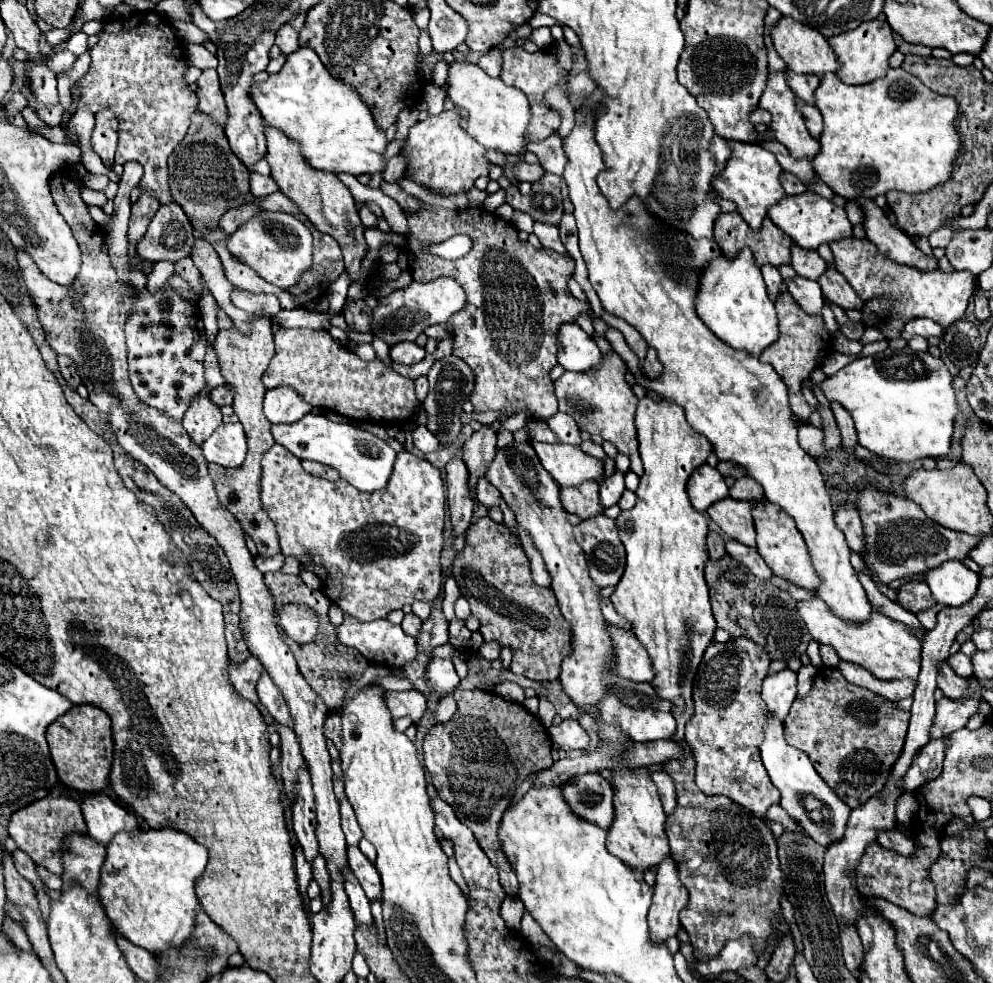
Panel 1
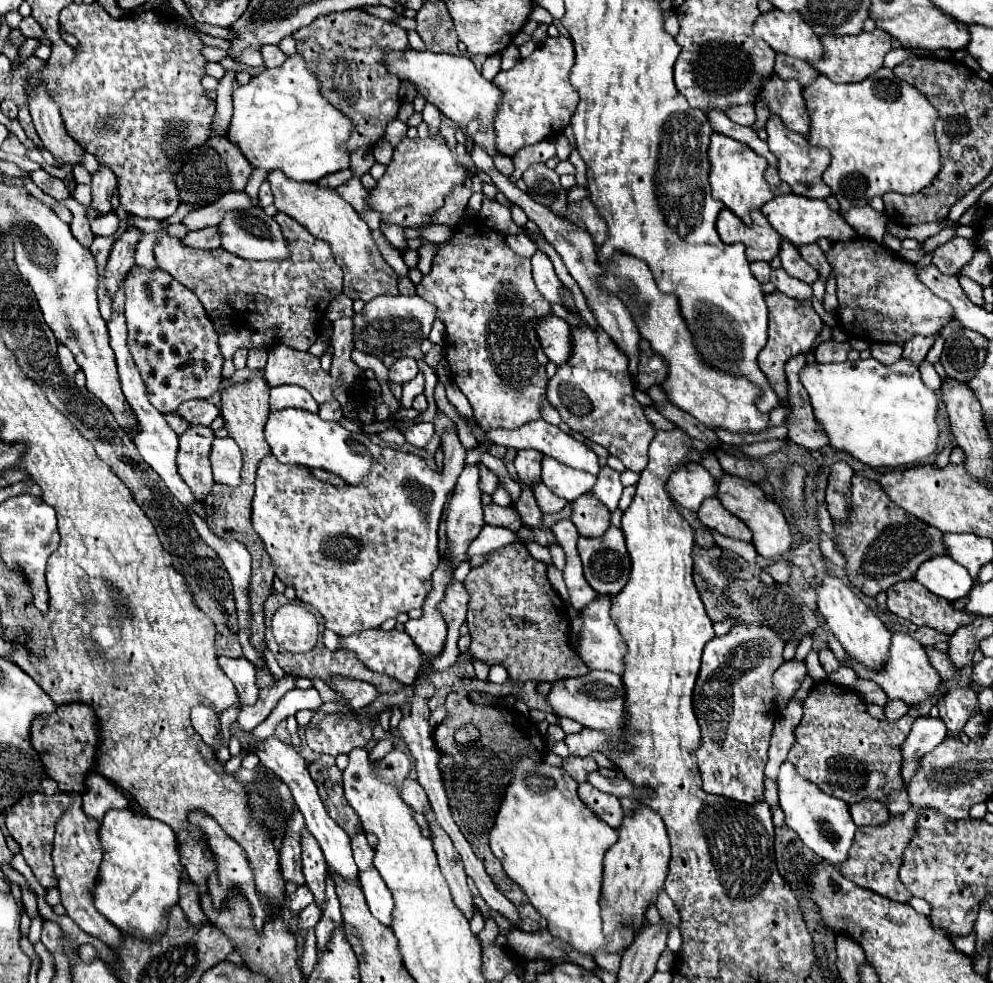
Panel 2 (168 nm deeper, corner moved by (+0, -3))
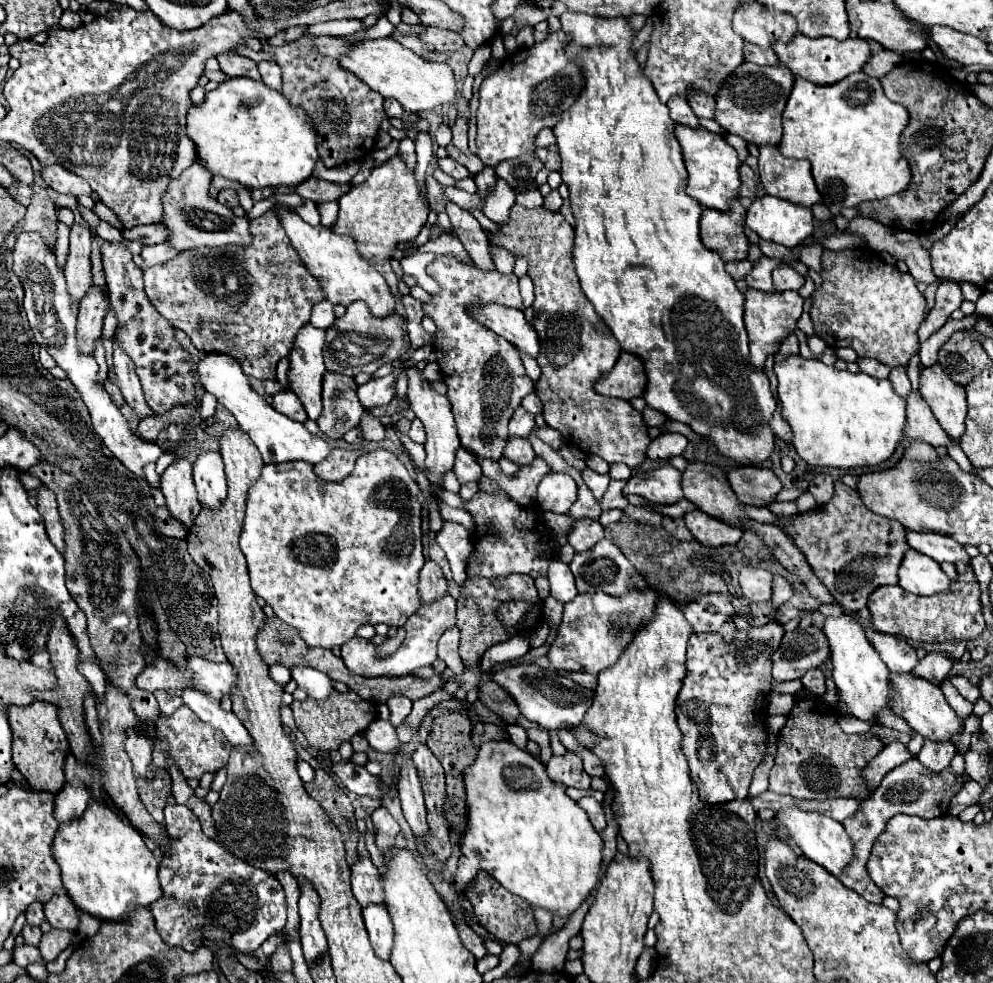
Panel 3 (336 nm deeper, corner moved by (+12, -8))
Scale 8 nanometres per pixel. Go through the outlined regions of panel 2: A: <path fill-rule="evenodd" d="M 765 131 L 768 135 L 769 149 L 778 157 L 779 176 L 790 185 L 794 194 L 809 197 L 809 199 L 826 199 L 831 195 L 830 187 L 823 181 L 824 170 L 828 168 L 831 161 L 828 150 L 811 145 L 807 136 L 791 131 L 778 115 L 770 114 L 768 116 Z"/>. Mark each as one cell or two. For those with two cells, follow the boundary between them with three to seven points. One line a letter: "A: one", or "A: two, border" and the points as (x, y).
A: one

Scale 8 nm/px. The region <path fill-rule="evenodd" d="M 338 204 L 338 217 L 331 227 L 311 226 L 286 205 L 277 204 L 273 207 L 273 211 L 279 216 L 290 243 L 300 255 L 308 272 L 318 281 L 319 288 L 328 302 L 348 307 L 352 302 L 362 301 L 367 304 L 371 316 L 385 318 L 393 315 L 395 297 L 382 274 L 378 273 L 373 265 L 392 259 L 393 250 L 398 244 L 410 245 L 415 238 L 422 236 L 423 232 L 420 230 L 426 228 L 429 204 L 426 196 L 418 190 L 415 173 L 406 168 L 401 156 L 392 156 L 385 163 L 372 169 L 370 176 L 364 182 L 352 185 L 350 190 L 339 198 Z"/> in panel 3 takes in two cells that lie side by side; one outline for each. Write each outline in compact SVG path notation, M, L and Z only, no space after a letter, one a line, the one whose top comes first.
M395 155L385 163L372 169L372 172L364 182L352 185L350 190L338 200L339 209L336 222L332 224L333 231L339 235L350 236L358 249L358 255L371 265L392 259L393 250L398 244L410 245L413 240L422 236L422 228L425 230L428 218L429 204L426 196L417 187L415 173L408 170L401 156Z
M277 204L273 211L279 216L290 243L308 272L318 281L328 302L348 307L352 302L362 301L367 304L371 316L376 318L385 318L395 313L395 297L386 280L373 265L358 255L356 244L350 236L336 234L332 227L311 226L286 205Z

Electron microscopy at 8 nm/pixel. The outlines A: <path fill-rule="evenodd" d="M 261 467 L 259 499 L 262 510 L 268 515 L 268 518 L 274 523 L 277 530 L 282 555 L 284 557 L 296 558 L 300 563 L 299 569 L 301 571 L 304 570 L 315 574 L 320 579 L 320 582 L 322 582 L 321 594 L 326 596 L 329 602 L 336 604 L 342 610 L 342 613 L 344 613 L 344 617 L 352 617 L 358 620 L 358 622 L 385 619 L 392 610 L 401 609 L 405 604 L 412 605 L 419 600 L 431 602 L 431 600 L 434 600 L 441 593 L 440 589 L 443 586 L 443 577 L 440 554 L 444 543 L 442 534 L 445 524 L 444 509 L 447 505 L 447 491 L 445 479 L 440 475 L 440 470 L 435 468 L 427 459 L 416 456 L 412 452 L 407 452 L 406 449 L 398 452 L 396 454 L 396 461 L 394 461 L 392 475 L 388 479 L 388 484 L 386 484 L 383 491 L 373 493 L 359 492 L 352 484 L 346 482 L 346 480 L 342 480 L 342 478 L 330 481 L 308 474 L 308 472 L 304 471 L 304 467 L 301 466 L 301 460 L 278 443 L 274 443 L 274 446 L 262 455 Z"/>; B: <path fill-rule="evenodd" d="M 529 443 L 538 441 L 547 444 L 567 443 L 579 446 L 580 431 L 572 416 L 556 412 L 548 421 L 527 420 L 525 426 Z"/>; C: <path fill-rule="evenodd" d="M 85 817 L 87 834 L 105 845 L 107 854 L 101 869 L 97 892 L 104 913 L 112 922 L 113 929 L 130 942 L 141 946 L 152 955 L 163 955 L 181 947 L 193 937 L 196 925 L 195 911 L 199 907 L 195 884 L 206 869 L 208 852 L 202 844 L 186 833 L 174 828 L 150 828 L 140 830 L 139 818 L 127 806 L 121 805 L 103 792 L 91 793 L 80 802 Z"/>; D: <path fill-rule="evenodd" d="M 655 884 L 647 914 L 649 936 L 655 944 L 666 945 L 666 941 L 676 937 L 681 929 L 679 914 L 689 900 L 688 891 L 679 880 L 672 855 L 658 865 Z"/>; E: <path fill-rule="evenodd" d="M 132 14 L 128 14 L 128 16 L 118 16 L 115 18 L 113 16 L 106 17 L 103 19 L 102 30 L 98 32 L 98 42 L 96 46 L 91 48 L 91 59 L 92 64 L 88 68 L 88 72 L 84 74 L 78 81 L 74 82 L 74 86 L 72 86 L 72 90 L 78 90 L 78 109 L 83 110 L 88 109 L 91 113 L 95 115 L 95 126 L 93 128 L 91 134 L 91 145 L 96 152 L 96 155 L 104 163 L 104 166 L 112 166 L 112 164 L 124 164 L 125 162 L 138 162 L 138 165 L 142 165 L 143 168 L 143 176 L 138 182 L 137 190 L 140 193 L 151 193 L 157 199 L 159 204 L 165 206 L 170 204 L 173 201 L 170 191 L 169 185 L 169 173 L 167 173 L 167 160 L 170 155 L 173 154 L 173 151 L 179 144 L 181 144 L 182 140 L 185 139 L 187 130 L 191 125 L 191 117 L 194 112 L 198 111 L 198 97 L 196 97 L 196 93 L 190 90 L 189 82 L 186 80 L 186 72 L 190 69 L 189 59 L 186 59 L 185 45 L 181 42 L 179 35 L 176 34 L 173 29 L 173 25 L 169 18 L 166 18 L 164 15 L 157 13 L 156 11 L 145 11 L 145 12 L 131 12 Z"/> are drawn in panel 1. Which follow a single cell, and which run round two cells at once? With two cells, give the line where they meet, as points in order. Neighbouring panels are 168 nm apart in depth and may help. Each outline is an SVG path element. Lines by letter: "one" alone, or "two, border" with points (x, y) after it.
A: one
B: two, border (547, 421), (547, 425), (561, 442)
C: two, border (139, 829), (131, 833), (126, 830), (118, 831), (105, 845)
D: one
E: two, border (94, 114), (101, 109), (108, 108), (117, 122), (115, 162)

